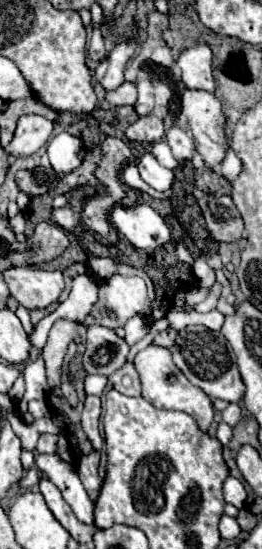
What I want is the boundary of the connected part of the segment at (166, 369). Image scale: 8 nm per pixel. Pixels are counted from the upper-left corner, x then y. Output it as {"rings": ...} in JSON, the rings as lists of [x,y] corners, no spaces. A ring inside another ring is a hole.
{"rings":[[[150,344],[148,348],[144,348],[142,352],[136,354],[134,364],[136,364],[136,370],[138,370],[140,380],[142,380],[142,398],[144,400],[148,400],[156,408],[172,408],[172,410],[186,412],[198,422],[198,426],[202,430],[208,430],[212,416],[214,416],[212,400],[208,398],[208,394],[198,390],[198,386],[194,386],[182,374],[182,370],[178,370],[178,366],[174,366],[174,360],[172,360],[172,354],[170,354],[168,348]]]}

